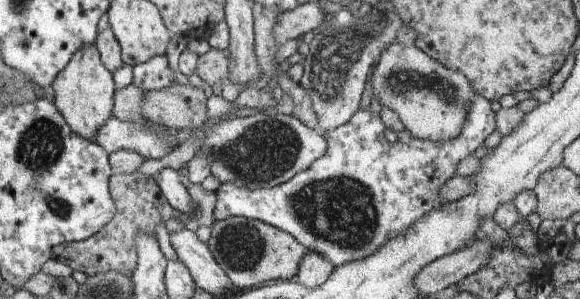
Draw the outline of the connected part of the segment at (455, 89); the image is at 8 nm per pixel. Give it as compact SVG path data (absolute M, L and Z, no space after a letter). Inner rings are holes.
M395 41L380 52L369 74L369 84L372 84L372 97L378 100L381 107L395 112L411 137L431 142L447 140L459 134L468 104L475 94L459 71L445 68L414 44L403 46Z

